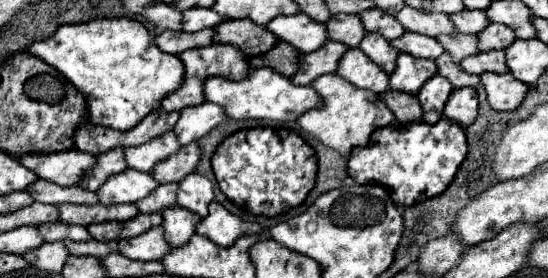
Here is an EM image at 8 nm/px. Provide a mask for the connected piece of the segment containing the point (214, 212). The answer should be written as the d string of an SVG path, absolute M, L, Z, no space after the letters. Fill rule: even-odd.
M211 202L209 216L203 218L197 226L197 234L207 236L219 246L231 246L237 238L261 232L263 228L257 222L245 222L239 216L231 214L219 202Z

